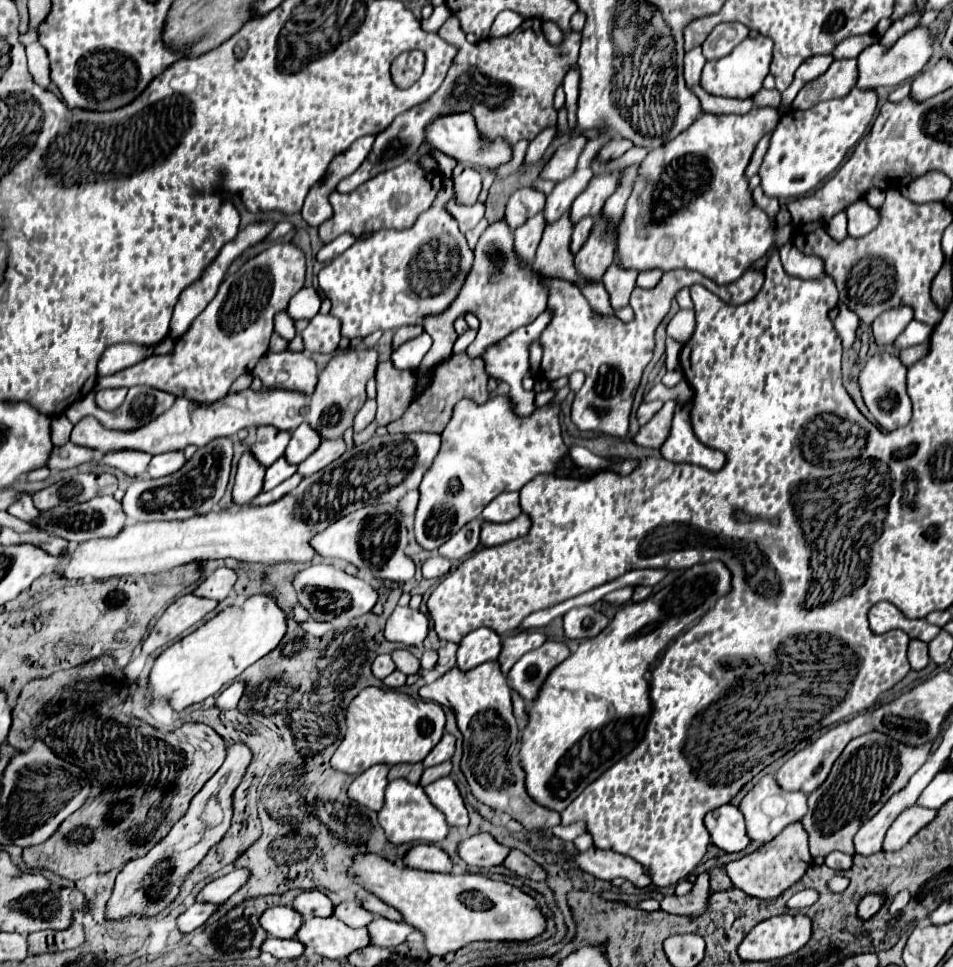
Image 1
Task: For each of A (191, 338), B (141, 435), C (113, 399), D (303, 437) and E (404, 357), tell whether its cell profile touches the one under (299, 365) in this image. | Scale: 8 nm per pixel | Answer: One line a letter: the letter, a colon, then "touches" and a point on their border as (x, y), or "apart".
A: touches (265, 354)
B: touches (296, 391)
C: apart
D: apart
E: apart

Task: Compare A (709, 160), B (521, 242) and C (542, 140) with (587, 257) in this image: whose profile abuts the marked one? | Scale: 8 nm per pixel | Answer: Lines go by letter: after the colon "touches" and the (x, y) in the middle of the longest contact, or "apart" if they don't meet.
A: touches (615, 251)
B: apart
C: apart

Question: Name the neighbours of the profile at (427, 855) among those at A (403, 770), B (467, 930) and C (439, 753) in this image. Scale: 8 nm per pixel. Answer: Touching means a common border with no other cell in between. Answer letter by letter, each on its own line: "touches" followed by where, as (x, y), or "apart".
A: apart
B: touches (426, 870)
C: apart

